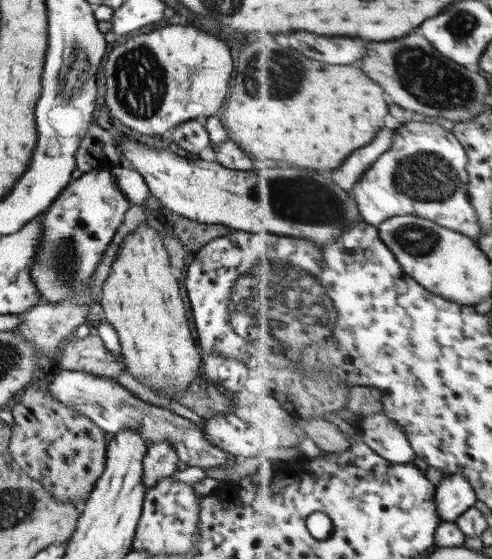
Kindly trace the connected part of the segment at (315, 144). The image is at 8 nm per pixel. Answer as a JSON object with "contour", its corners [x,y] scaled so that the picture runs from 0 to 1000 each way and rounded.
{"contour":[[[616,104],[616,114],[624,122],[616,168],[604,161],[600,172],[579,179],[474,179],[459,172],[455,229],[465,236],[463,249],[530,297],[567,297],[583,286],[608,297],[673,308],[717,272],[754,258],[776,236],[793,179],[783,175],[783,159],[734,122],[661,114],[632,104]]]}

